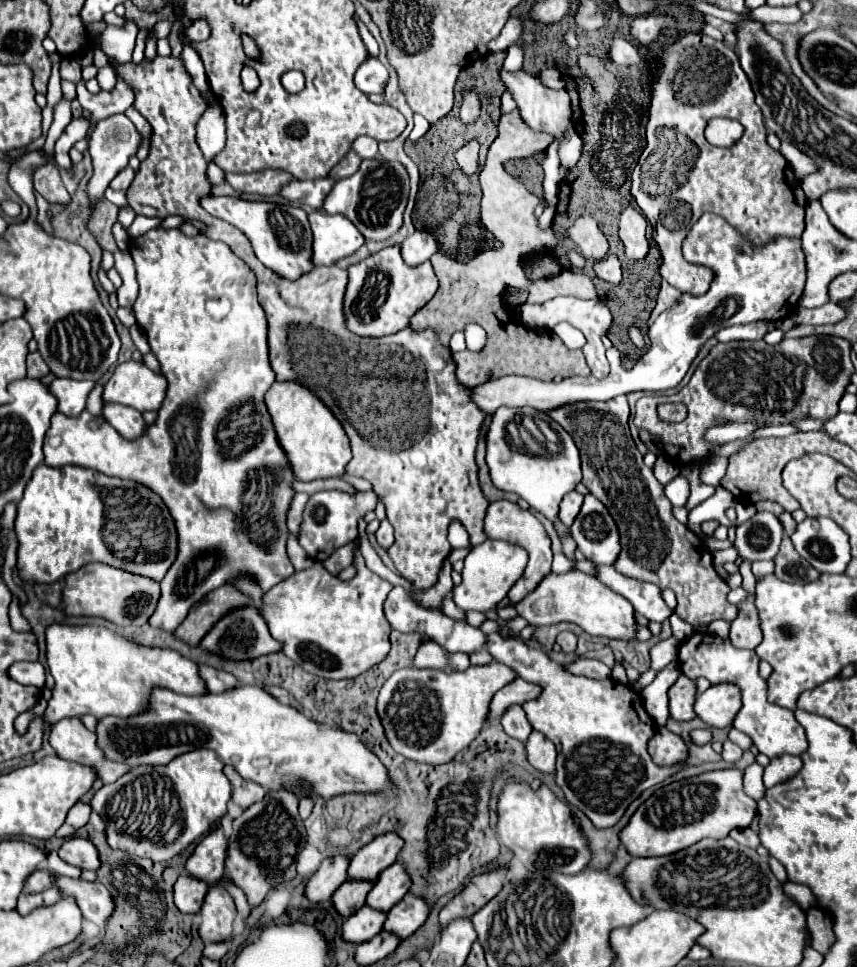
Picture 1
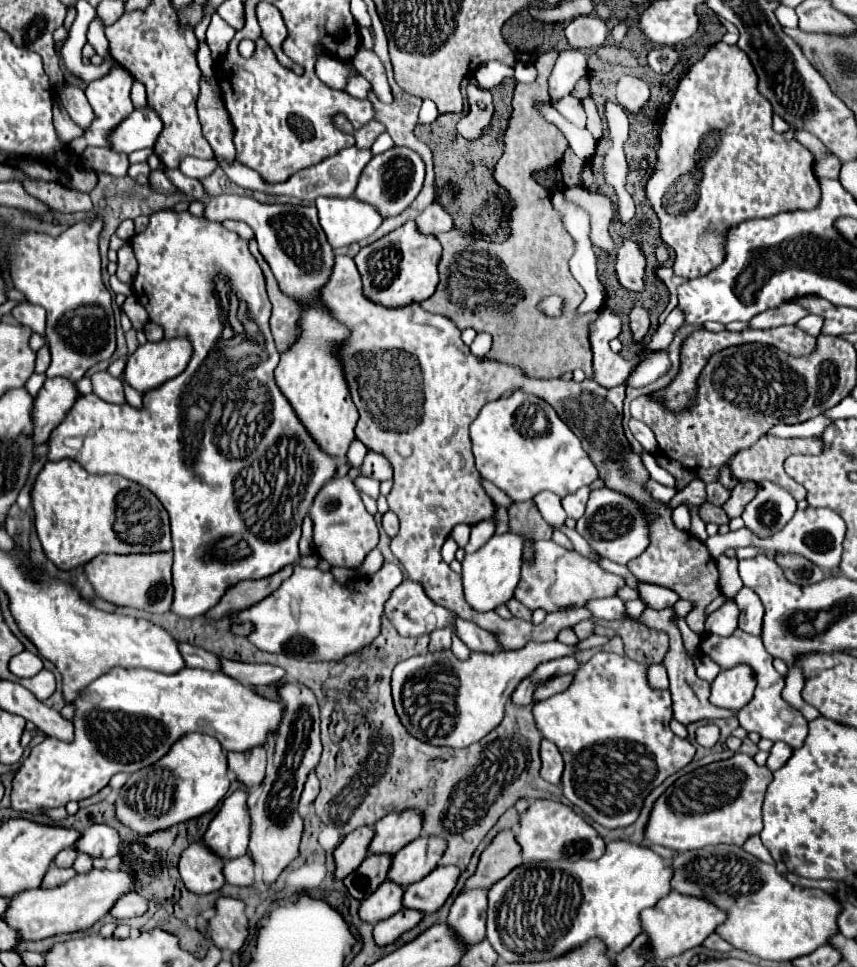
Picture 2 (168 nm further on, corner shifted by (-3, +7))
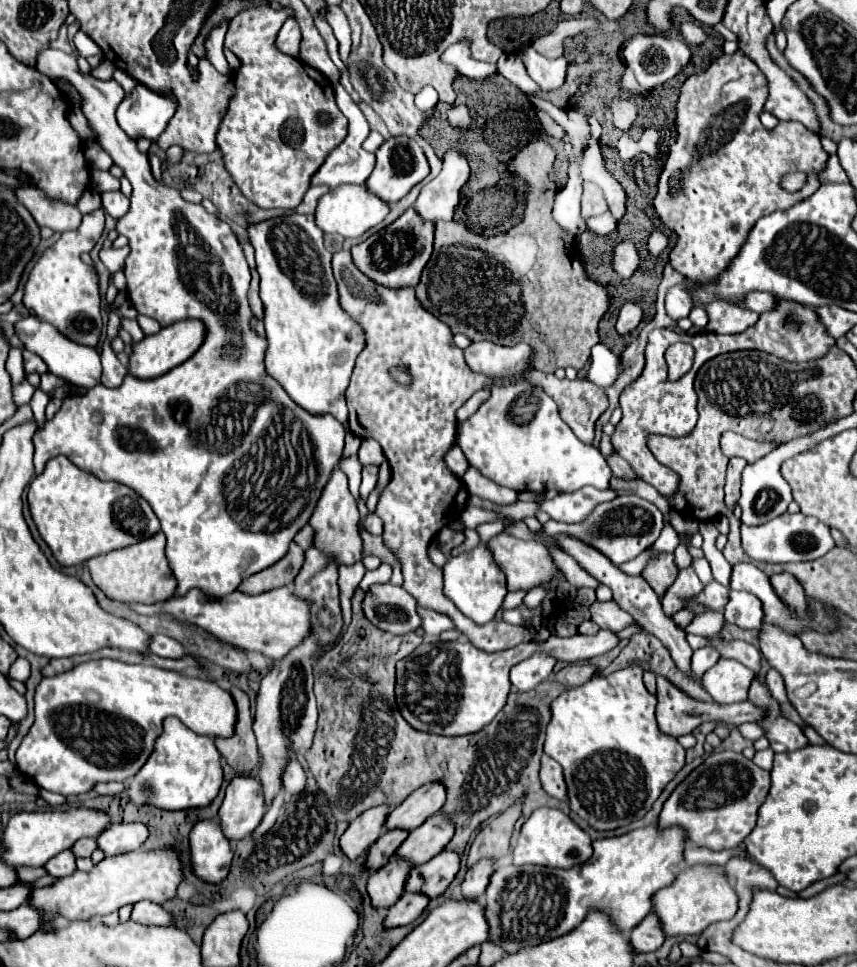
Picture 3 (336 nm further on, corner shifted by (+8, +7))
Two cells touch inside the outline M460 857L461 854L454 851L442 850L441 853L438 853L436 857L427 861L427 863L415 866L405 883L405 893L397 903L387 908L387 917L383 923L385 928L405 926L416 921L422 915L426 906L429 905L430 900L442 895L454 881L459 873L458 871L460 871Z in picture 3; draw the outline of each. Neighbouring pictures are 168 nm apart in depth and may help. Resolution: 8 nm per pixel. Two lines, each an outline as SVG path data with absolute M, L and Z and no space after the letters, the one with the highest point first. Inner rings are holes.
M442 850L436 857L415 866L405 883L405 892L422 892L429 899L442 895L460 871L460 858L450 850Z
M405 892L397 903L387 908L387 917L383 925L385 928L394 928L416 921L429 905L430 900L422 892Z

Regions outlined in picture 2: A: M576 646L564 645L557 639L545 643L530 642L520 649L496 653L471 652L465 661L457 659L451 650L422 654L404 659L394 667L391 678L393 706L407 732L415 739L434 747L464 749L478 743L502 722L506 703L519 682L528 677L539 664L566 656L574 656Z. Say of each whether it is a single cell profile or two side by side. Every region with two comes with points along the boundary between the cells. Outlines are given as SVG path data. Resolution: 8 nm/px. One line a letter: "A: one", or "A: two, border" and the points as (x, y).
A: one

